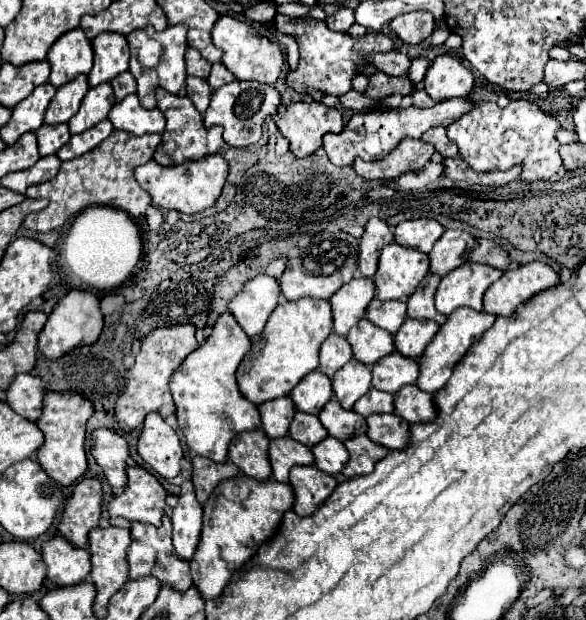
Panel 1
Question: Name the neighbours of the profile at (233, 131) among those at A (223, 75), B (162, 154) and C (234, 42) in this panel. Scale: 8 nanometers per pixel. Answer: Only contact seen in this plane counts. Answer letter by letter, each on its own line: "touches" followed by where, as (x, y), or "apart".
A: touches (223, 85)
B: touches (214, 125)
C: touches (255, 81)

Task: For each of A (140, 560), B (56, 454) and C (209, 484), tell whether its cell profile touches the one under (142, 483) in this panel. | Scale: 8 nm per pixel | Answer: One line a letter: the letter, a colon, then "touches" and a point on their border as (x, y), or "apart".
A: touches (148, 523)
B: apart
C: apart

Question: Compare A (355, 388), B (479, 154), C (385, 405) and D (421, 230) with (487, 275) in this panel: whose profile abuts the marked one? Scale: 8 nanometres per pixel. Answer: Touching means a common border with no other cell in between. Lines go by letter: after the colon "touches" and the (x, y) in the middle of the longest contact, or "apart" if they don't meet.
A: apart
B: apart
C: apart
D: apart

